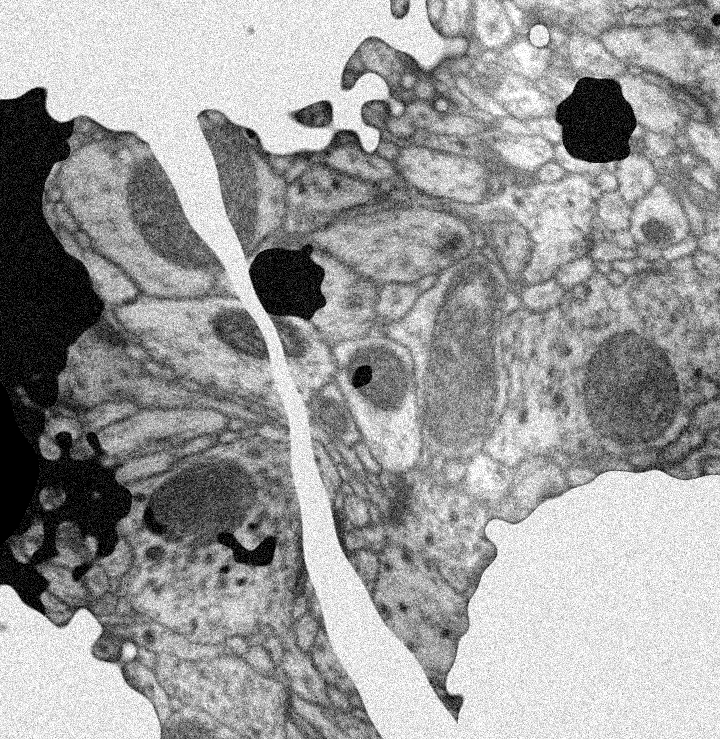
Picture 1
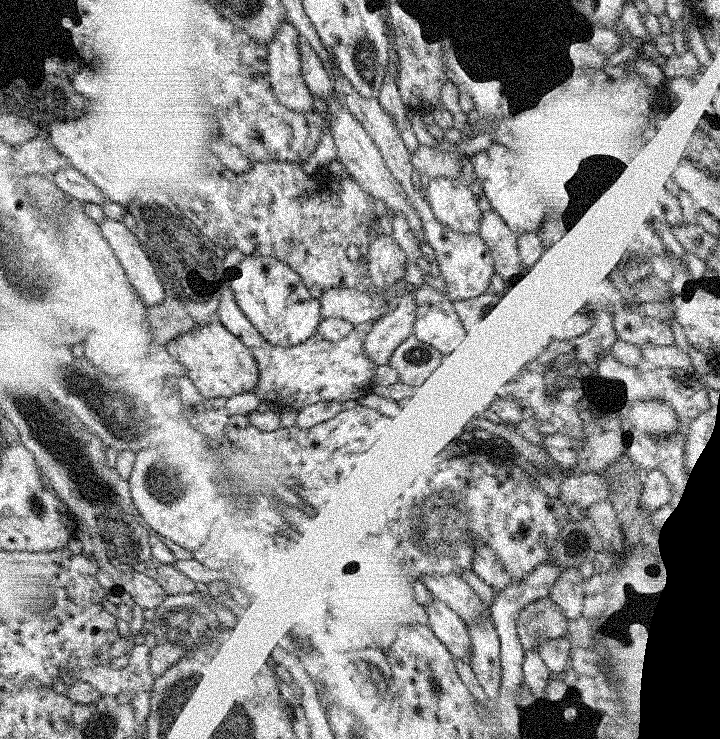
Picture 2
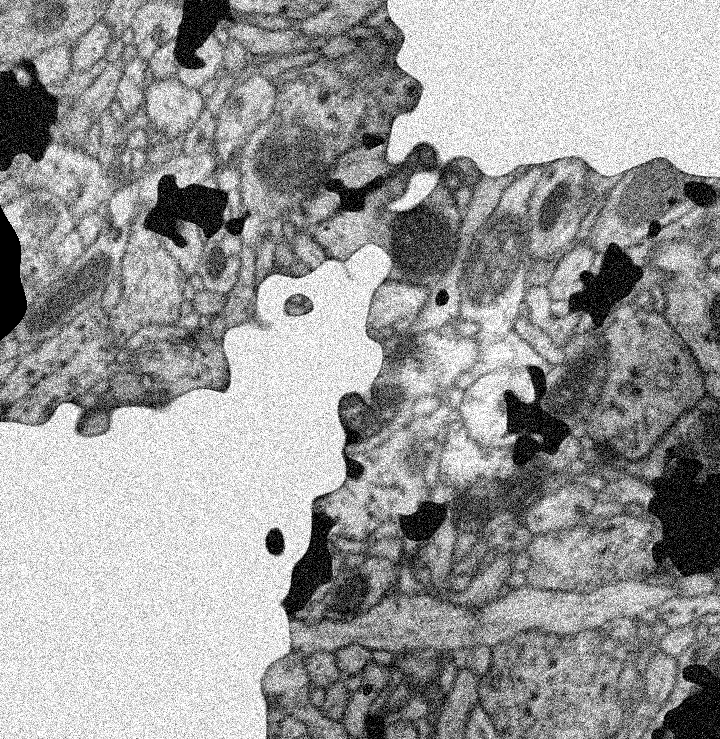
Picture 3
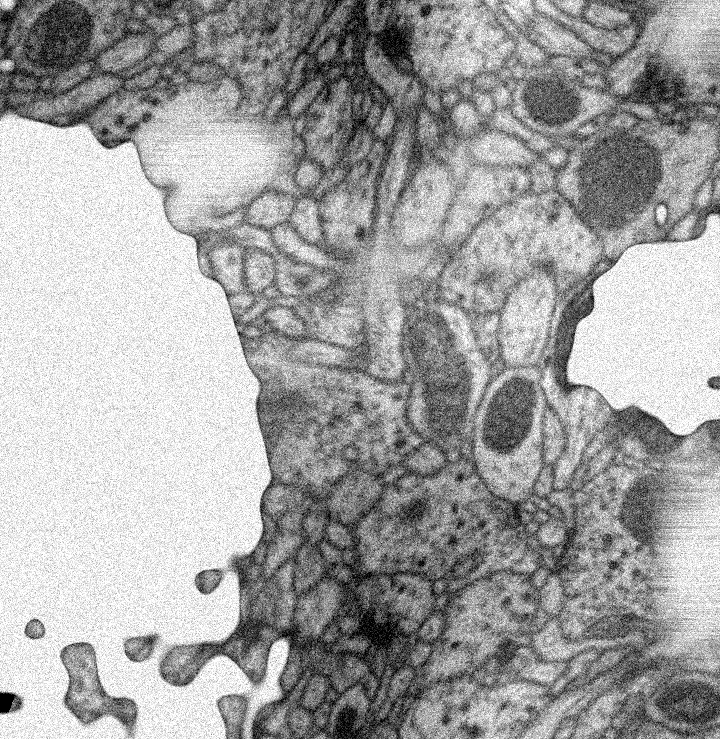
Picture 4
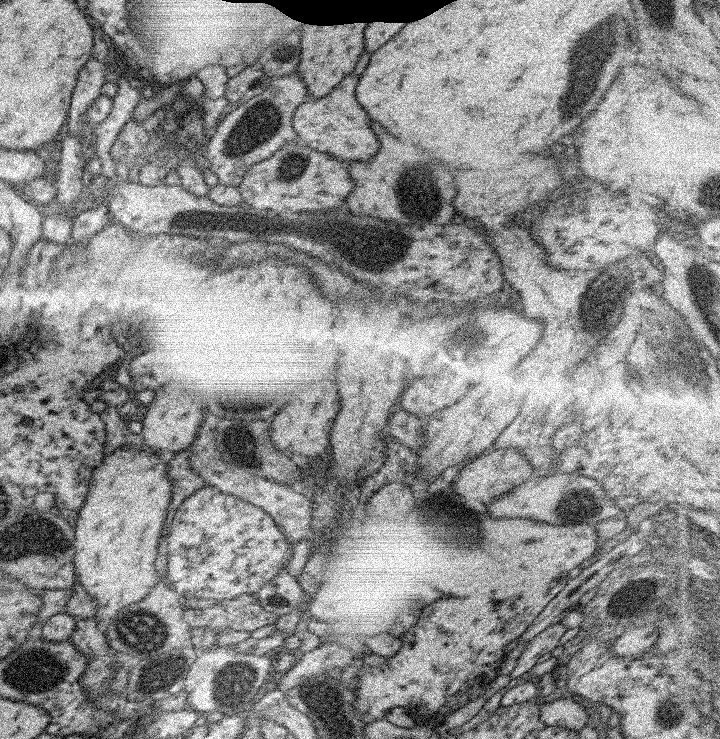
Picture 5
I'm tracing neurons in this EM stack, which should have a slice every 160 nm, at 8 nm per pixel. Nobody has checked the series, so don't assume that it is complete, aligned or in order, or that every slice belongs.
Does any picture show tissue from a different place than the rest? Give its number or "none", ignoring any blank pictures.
5

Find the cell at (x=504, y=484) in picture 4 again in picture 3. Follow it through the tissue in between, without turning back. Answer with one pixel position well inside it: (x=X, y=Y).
(x=498, y=410)

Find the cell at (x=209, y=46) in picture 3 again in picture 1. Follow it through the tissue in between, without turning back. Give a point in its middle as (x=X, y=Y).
(x=656, y=111)

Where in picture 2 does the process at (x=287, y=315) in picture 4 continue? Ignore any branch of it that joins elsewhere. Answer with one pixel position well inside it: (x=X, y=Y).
(x=319, y=413)

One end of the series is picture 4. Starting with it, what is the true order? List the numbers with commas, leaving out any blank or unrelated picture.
4, 1, 2, 3

